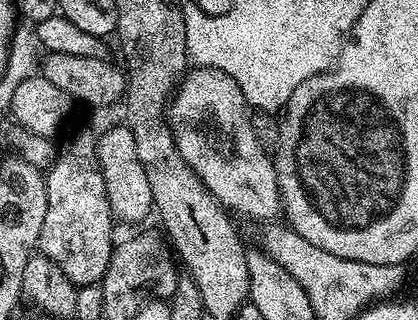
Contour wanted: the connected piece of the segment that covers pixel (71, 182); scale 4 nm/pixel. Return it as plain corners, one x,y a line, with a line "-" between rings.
80,135
70,140
46,171
44,184
46,219
42,221
39,254
50,257
77,287
100,283
114,246
114,218
96,156
96,139
92,135

